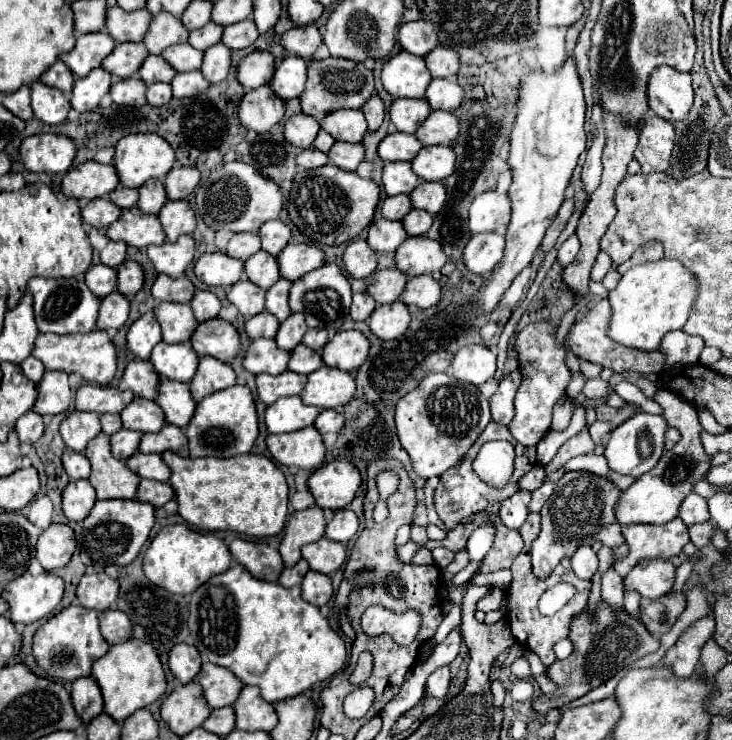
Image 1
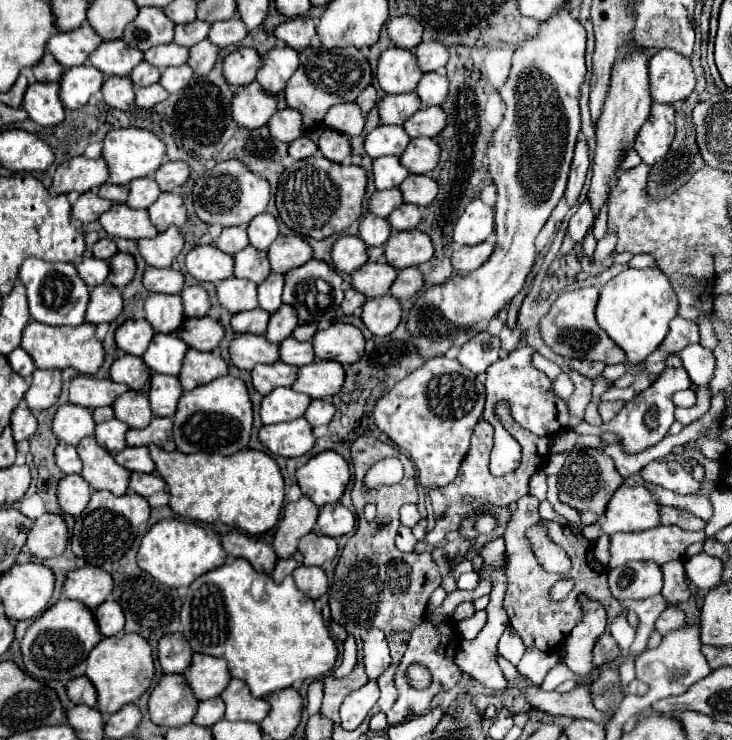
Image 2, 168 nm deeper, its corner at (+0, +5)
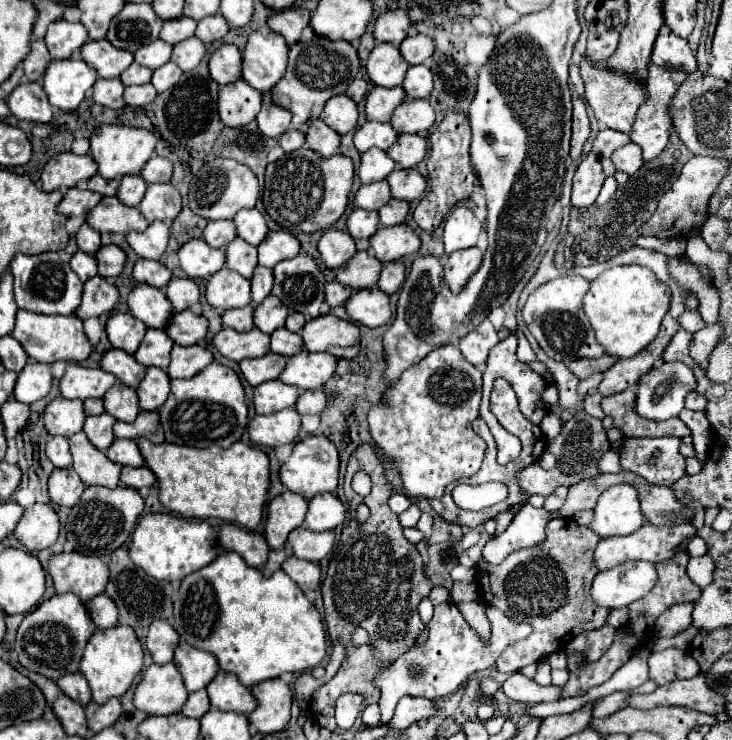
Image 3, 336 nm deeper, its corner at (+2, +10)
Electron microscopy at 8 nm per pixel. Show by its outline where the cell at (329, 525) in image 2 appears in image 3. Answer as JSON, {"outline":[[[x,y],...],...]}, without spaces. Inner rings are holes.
{"outline":[[[333,493],[315,495],[309,501],[305,527],[309,527],[311,531],[335,529],[345,523],[345,515],[347,515],[347,511],[337,495],[333,495]]]}

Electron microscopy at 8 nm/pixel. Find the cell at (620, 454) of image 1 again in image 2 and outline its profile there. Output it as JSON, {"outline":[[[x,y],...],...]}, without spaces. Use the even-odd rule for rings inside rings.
{"outline":[[[667,368],[659,374],[659,378],[653,386],[649,386],[645,392],[637,394],[633,402],[627,402],[623,406],[623,410],[613,418],[613,422],[603,424],[603,430],[617,436],[617,442],[625,454],[639,454],[665,438],[671,424],[675,422],[675,418],[673,418],[675,404],[671,402],[671,394],[679,392],[679,390],[687,390],[687,388],[691,388],[687,370],[685,368]]]}

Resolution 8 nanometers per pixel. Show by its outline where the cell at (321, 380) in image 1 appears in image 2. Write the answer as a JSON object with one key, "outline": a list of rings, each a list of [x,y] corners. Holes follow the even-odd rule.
{"outline":[[[313,360],[311,364],[299,368],[299,378],[291,388],[311,398],[327,398],[335,396],[341,390],[343,382],[345,382],[345,370],[339,362]]]}

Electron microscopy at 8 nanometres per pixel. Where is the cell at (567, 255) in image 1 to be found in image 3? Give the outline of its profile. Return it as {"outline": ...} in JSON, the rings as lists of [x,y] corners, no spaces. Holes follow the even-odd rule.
{"outline":[[[595,153],[585,155],[573,177],[573,195],[571,195],[573,207],[581,209],[581,207],[593,205],[601,191],[603,181],[605,181],[605,175],[603,175],[599,157]]]}

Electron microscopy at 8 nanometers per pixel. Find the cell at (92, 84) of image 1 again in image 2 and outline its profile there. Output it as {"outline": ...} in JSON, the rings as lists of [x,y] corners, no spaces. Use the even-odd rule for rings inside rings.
{"outline":[[[91,64],[69,68],[59,86],[61,86],[61,102],[69,110],[77,110],[87,104],[87,100],[101,90],[105,76]]]}

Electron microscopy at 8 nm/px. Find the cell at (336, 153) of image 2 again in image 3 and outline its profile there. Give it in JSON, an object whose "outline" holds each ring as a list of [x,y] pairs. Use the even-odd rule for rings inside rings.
{"outline":[[[315,121],[311,127],[309,127],[309,131],[307,131],[307,135],[305,135],[305,139],[307,139],[307,147],[309,149],[313,149],[313,151],[317,151],[319,155],[323,155],[323,157],[331,157],[331,155],[335,155],[335,153],[339,153],[339,135],[325,123],[325,121]]]}

